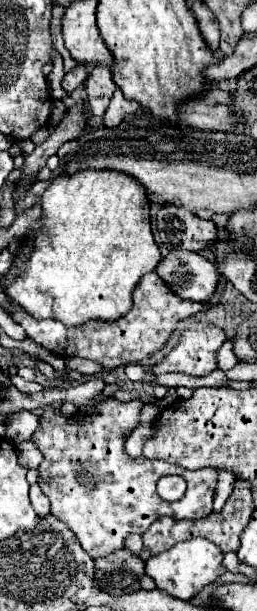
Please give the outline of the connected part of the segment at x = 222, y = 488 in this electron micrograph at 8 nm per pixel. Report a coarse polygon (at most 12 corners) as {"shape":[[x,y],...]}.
{"shape":[[218,468],[213,512],[220,512],[234,488],[235,476]]}

